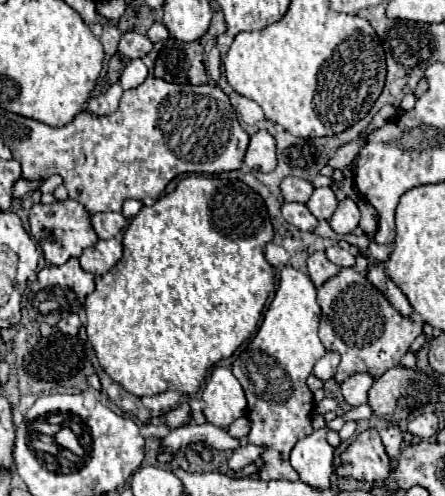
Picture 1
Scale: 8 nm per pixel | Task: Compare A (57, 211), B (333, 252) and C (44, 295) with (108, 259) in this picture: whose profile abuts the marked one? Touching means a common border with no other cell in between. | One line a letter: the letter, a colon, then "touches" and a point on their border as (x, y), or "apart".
A: touches (88, 247)
B: apart
C: touches (85, 269)

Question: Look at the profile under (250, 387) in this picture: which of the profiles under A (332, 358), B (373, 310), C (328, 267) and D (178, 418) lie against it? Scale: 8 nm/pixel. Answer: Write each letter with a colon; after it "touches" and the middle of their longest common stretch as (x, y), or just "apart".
A: touches (317, 361)
B: touches (319, 321)
C: touches (311, 281)
D: apart

